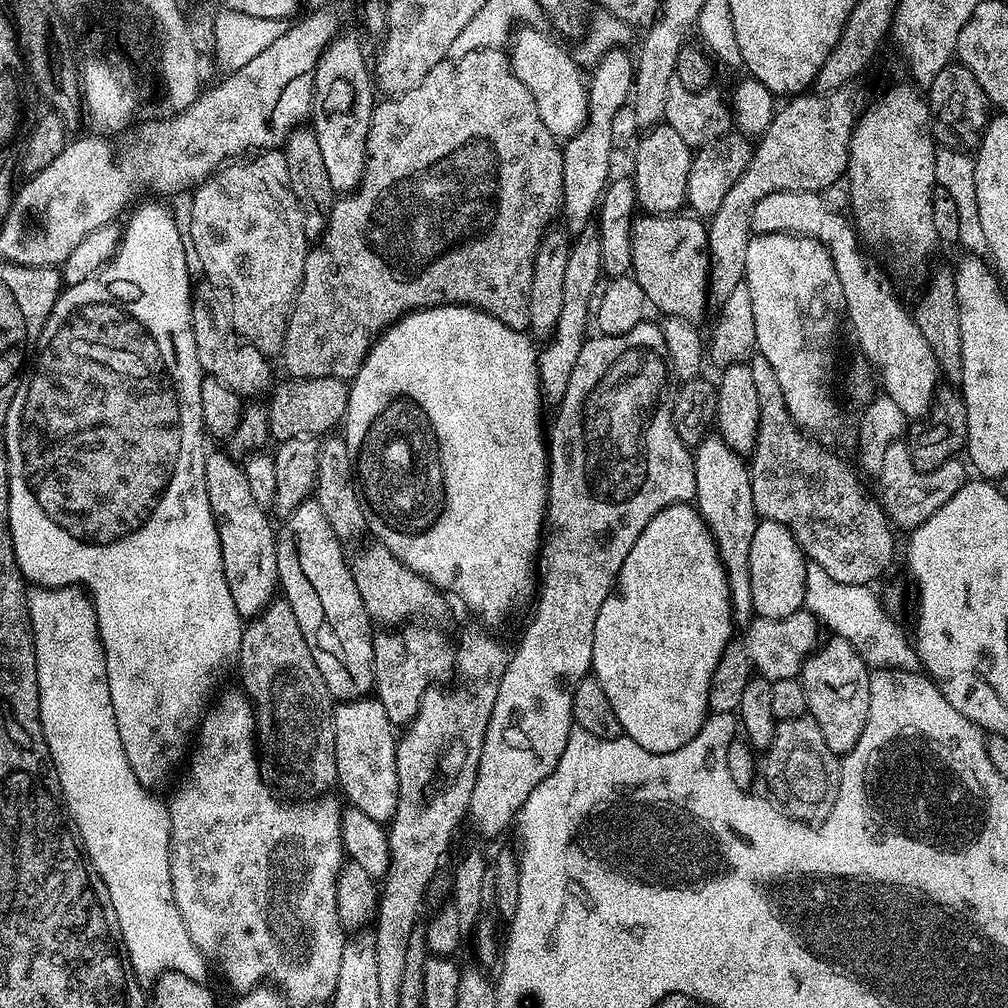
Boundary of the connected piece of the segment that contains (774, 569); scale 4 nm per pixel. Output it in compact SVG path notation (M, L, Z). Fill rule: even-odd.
M761 519L750 542L750 594L757 617L782 619L805 607L806 557L787 524Z

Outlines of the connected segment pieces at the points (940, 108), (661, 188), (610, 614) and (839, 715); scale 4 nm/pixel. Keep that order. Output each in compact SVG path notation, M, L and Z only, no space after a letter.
M959 62L945 63L939 72L931 77L932 85L926 91L926 103L928 105L928 114L930 117L930 135L939 147L942 148L958 148L967 149L967 144L975 145L979 141L985 124L990 119L990 101L987 94L982 90L982 86L978 86L978 78L974 78L970 74L970 70L965 68Z
M667 126L650 127L635 141L636 153L632 156L632 184L636 187L636 200L644 207L648 214L672 214L676 208L686 200L686 179L688 177L688 165L692 163L693 153L689 144L679 137L674 129Z
M673 502L653 512L648 523L638 534L632 548L624 556L620 571L614 577L614 591L605 598L598 610L598 618L594 622L594 642L592 643L592 666L596 680L606 690L606 698L610 698L610 706L620 723L620 732L627 739L642 746L647 752L673 752L678 750L687 740L694 736L706 719L708 696L712 671L716 668L720 657L724 654L734 629L732 619L732 603L728 595L728 580L724 577L724 568L720 564L720 554L716 551L716 541L705 526L703 518L691 503Z
M833 635L803 661L798 672L804 687L807 715L816 723L827 751L843 754L858 742L870 710L870 669L850 642Z

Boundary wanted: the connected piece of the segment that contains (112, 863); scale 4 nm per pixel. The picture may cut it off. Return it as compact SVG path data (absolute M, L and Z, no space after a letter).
M65 586L56 589L35 589L26 602L26 618L32 638L33 662L39 686L39 718L47 755L52 762L58 788L67 813L74 817L75 831L83 851L99 874L118 922L118 926L132 944L144 936L156 940L158 947L172 964L171 967L192 980L203 981L205 959L186 934L180 915L170 897L172 885L168 883L167 843L160 844L156 837L171 835L167 805L158 802L137 780L130 768L129 759L122 749L121 735L116 721L107 712L109 694L105 674L104 648L97 630L96 610L85 589Z

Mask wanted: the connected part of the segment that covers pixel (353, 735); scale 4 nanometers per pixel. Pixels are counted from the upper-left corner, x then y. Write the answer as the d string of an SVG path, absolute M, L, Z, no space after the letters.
M348 698L332 712L332 724L342 731L336 736L334 759L336 762L336 784L344 791L343 799L362 814L381 822L391 821L398 807L398 761L396 759L397 737L393 732L393 724L388 720L382 702L375 698Z

